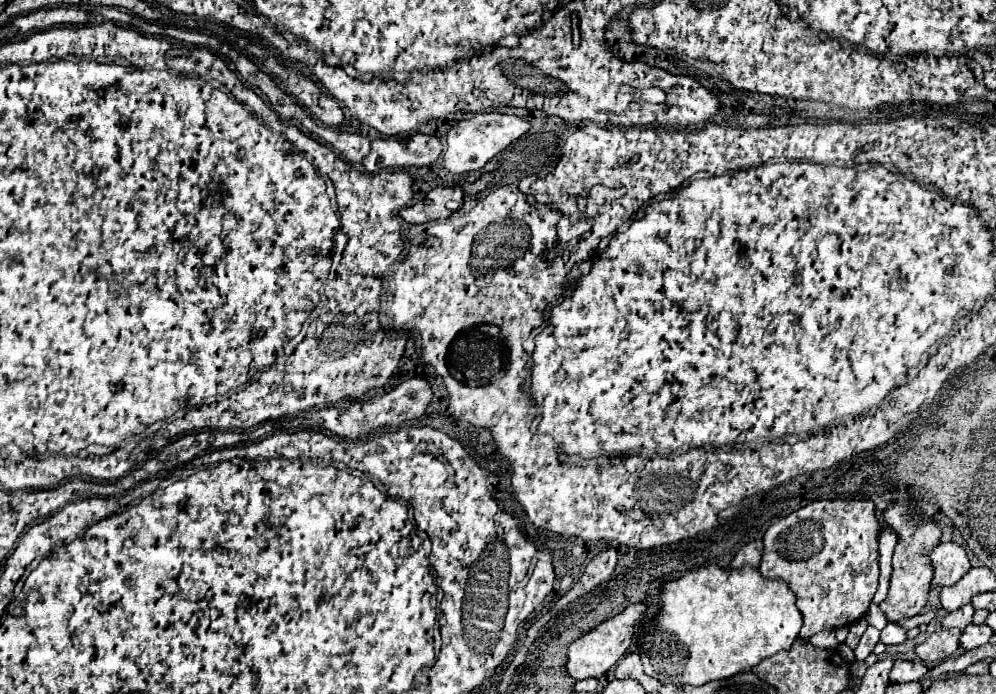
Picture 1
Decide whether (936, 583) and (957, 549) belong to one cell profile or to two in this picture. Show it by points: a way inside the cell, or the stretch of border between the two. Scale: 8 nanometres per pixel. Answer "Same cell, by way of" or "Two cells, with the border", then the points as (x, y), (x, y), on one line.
Same cell, by way of (948, 568)

